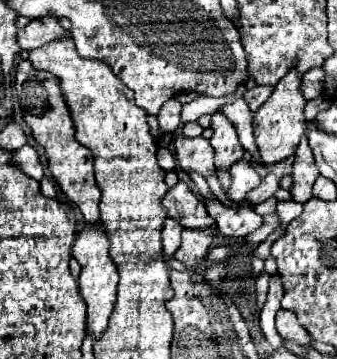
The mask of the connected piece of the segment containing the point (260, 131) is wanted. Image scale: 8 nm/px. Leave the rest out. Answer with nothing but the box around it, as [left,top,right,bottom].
[253,67,305,161]

